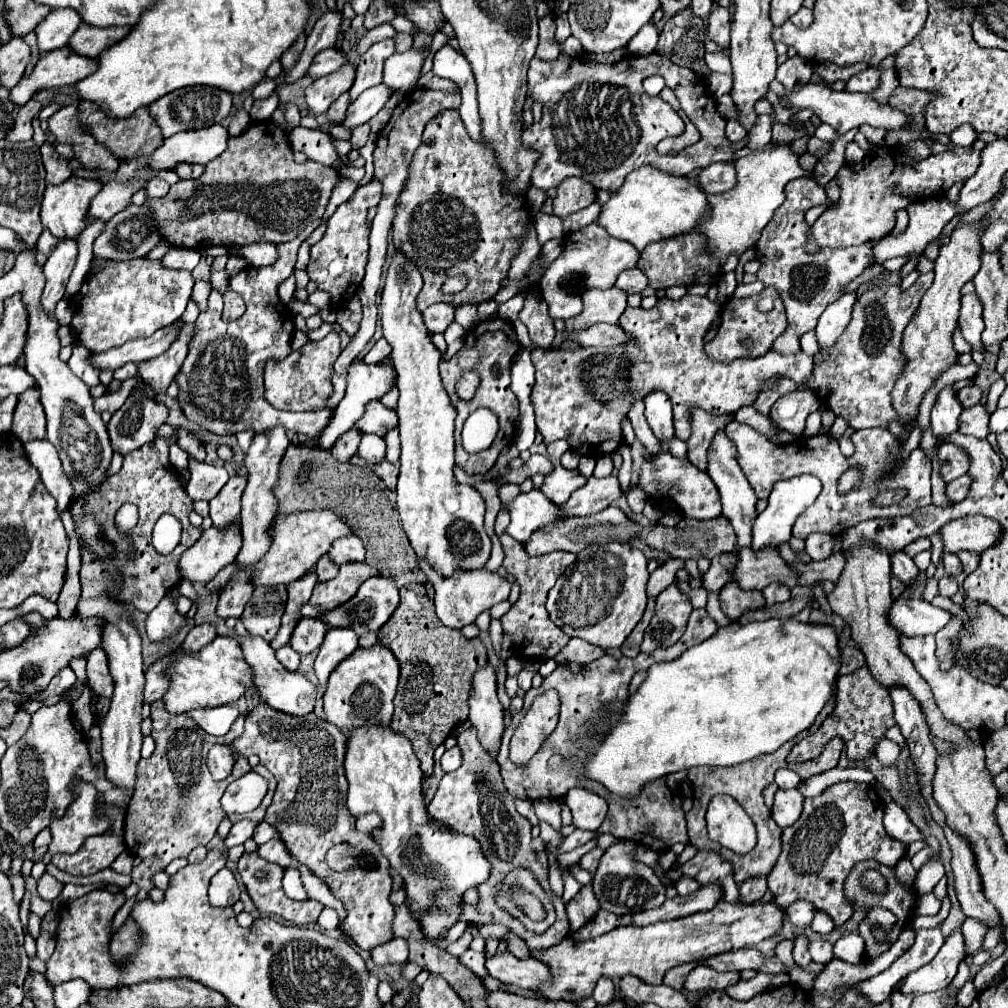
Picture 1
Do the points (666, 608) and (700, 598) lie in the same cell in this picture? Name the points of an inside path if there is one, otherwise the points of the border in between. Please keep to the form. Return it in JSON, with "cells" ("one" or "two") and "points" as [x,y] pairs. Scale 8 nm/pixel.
{"cells":"two","points":[[674,583],[678,585],[678,587],[682,590],[682,593],[685,593],[690,598],[692,608],[694,610]]}

